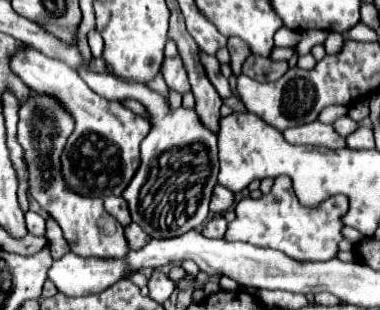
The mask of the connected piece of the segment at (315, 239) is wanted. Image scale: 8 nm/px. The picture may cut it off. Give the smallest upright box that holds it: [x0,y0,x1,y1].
[224,175,348,261]

